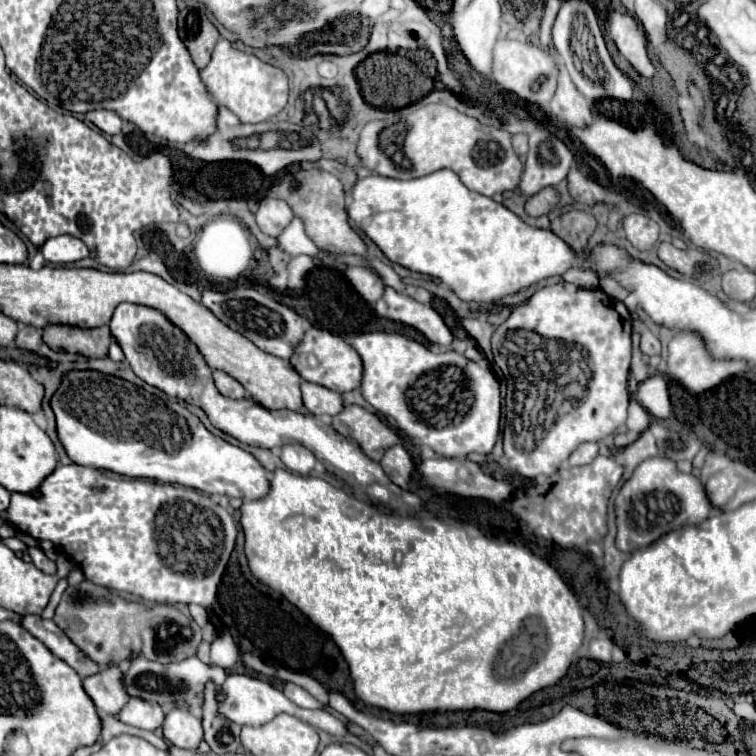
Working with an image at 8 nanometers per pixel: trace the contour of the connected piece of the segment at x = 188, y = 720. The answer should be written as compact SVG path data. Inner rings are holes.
M171 709L163 721L163 737L181 749L197 751L203 741L201 719L189 709Z

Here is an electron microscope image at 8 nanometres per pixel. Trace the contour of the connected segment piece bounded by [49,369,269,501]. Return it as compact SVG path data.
M91 369L67 371L61 377L61 385L53 393L49 403L57 421L59 441L63 443L69 459L77 465L93 467L97 471L105 469L133 479L155 479L161 483L177 483L197 489L205 495L219 493L227 497L239 497L243 501L259 499L269 491L269 475L251 453L209 433L205 425L199 421L199 417L195 417L179 401L151 395L143 387L129 383L121 377L105 375Z

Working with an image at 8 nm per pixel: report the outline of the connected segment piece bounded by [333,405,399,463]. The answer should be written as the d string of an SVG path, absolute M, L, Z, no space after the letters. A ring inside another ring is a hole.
M359 405L343 407L343 411L333 417L333 429L343 437L351 437L361 451L377 463L389 447L399 443L399 437L391 427Z

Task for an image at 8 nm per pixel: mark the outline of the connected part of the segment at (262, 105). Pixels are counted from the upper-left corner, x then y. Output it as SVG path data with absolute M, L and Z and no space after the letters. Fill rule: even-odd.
M219 39L209 65L201 71L201 81L217 105L233 111L243 123L261 123L277 115L287 105L289 85L281 69L263 63L255 55L237 51L227 39Z

